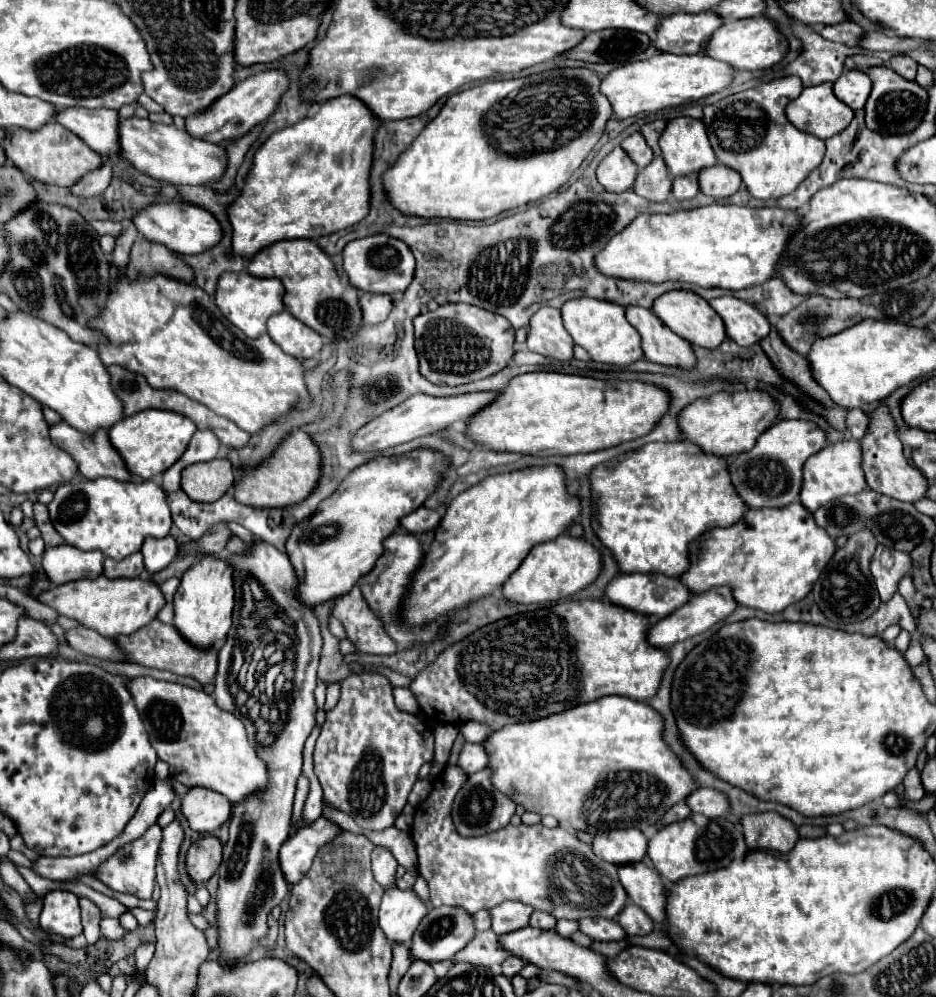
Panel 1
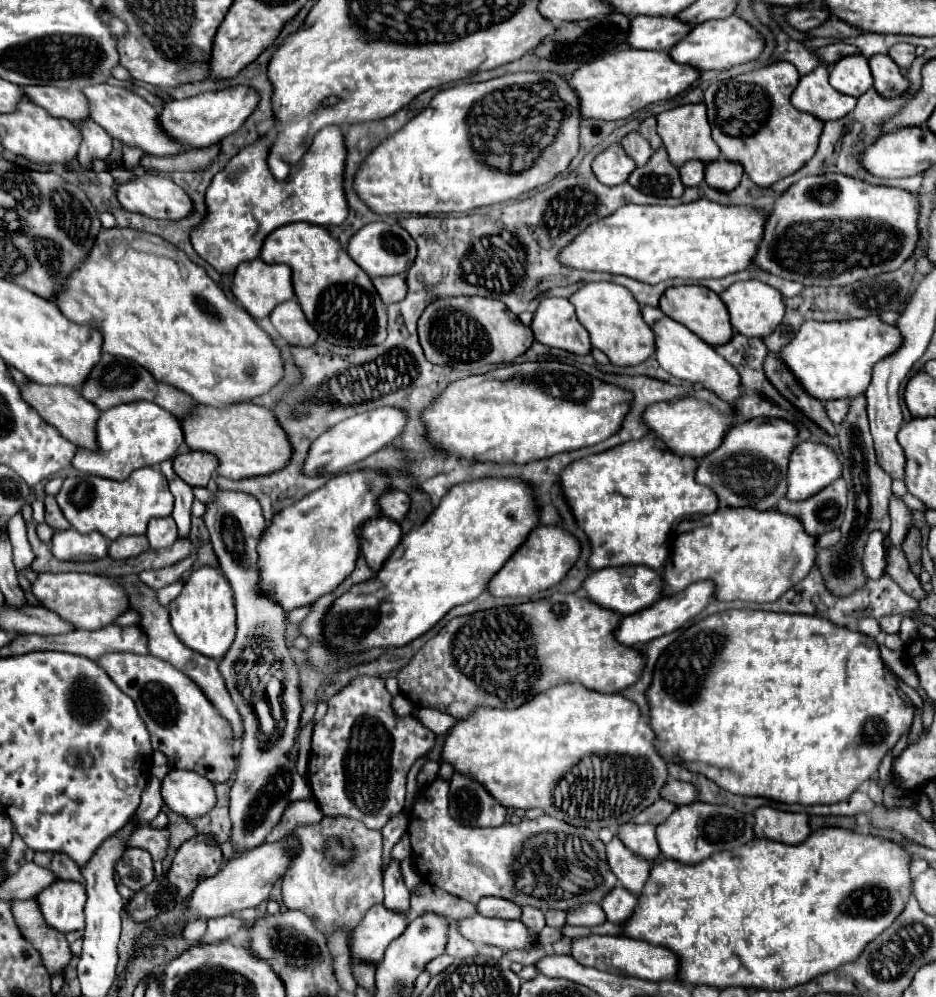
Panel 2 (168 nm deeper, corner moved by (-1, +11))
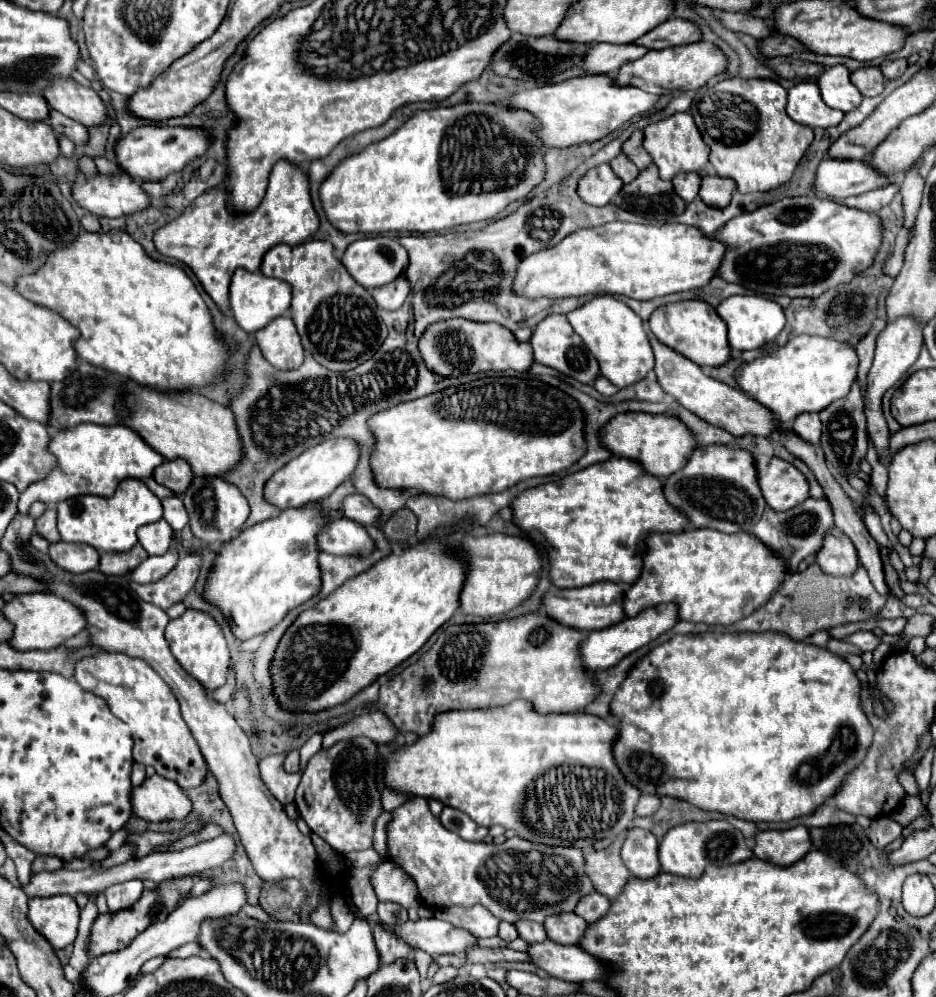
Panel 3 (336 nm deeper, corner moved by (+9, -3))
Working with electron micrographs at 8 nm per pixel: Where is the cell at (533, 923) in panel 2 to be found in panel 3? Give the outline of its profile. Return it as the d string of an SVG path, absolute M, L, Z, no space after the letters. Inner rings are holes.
M500 922L500 926L498 926L498 936L500 936L502 940L506 940L506 942L512 942L512 940L518 938L518 932L516 932L516 928L514 928L510 922Z

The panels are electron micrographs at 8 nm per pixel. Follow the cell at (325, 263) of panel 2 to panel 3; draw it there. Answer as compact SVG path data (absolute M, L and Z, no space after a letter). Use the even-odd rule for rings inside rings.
M308 240L300 246L274 246L266 252L262 260L260 272L264 276L272 276L278 280L284 280L292 284L292 306L290 306L290 316L300 332L302 346L304 350L324 368L330 370L350 370L360 366L364 360L372 358L374 352L382 346L382 342L388 336L388 328L384 320L380 318L380 312L376 310L376 302L372 300L370 290L360 286L342 266L342 262L334 256L334 246L326 240Z

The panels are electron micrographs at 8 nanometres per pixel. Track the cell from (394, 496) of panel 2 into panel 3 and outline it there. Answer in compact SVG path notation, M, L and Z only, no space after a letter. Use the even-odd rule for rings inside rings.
M350 494L342 500L342 514L362 526L374 526L380 510L370 504L370 500L362 494Z

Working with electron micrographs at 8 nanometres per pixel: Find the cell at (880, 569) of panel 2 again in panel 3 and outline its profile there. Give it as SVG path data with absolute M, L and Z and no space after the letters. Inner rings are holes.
M830 528L820 552L816 552L816 564L832 576L852 576L858 566L858 554L852 540L838 528Z

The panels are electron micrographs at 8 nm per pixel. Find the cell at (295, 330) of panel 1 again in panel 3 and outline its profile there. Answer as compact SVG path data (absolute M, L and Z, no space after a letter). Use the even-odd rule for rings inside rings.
M278 316L256 334L256 344L262 356L280 370L298 368L304 360L300 336L290 316Z

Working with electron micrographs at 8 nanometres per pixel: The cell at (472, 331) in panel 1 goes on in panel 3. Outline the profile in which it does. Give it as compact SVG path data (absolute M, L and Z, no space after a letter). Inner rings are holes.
M464 318L454 320L440 320L432 324L422 340L420 352L426 366L440 376L460 376L466 372L488 372L488 370L516 370L526 372L534 364L534 352L528 342L516 340L516 336L496 324L496 322L472 322Z

